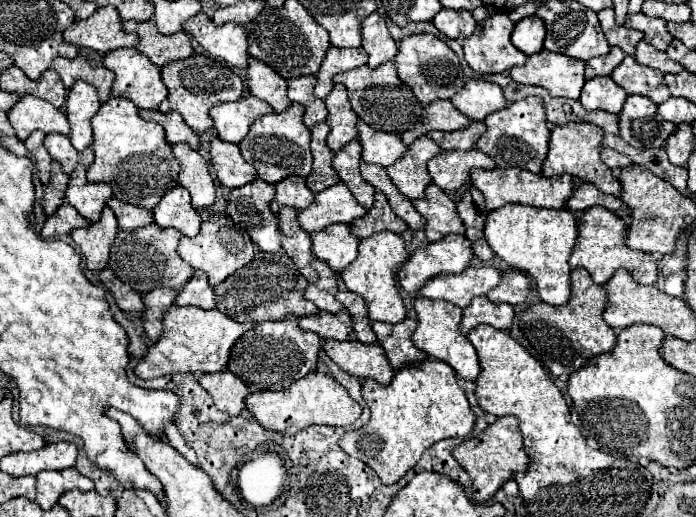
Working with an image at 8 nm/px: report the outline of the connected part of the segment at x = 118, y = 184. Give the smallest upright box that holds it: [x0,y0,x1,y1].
[86,96,180,210]

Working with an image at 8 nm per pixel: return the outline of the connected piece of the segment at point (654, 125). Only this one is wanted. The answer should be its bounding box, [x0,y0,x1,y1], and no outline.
[620,94,674,148]

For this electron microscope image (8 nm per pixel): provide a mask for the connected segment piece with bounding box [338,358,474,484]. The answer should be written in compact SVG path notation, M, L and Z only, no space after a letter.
M422 360L400 368L388 386L372 378L362 382L362 398L370 406L370 422L346 432L338 444L352 456L368 464L382 484L396 484L412 470L422 452L444 438L464 438L474 428L474 414L458 386L454 370L442 360Z

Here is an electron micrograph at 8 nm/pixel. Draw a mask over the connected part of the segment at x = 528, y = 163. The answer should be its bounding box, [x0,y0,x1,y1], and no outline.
[476,96,550,174]

